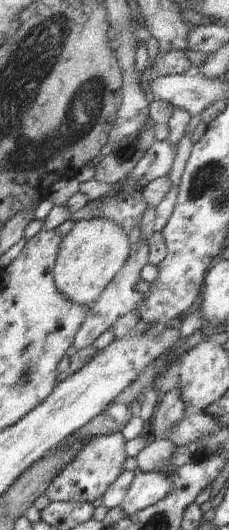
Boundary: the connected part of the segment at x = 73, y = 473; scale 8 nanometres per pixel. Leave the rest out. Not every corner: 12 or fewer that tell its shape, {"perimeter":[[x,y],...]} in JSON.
{"perimeter":[[121,433],[98,436],[50,483],[50,501],[92,503],[121,476]]}

